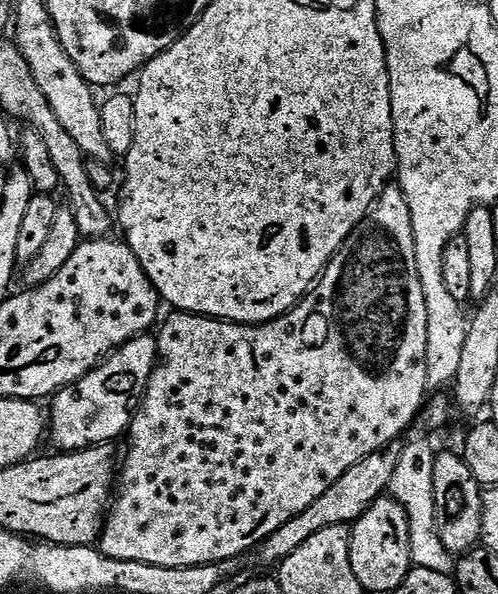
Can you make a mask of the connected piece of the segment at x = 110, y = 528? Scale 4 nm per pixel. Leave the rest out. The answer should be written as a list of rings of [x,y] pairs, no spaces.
[[[388,186],[378,195],[378,201],[370,207],[365,218],[354,227],[352,234],[348,234],[348,238],[342,243],[340,250],[336,250],[336,254],[330,259],[321,276],[314,281],[310,291],[298,301],[296,307],[287,310],[283,316],[278,316],[275,320],[269,320],[263,324],[231,324],[229,320],[213,320],[210,316],[197,316],[191,312],[175,311],[170,315],[174,316],[168,317],[167,320],[165,317],[156,332],[158,362],[154,365],[150,381],[146,383],[146,393],[141,396],[135,414],[130,420],[128,429],[130,445],[126,448],[126,461],[123,464],[121,461],[120,471],[116,476],[116,495],[113,497],[102,525],[100,550],[108,558],[116,558],[124,562],[135,560],[152,566],[200,566],[201,564],[219,564],[221,560],[241,557],[241,552],[246,552],[249,548],[251,550],[257,549],[263,540],[268,539],[276,530],[280,530],[280,526],[284,526],[284,522],[288,522],[288,518],[296,518],[296,514],[308,510],[308,506],[312,506],[312,502],[316,502],[316,498],[320,498],[320,494],[324,494],[324,490],[328,490],[328,486],[332,486],[332,482],[336,482],[336,478],[340,478],[340,474],[344,474],[344,470],[348,470],[348,466],[356,466],[356,462],[368,458],[368,454],[376,454],[383,448],[391,447],[395,443],[394,439],[409,426],[414,415],[417,412],[419,415],[423,411],[428,399],[428,391],[426,392],[428,305],[424,302],[424,286],[420,286],[420,270],[416,270],[416,242],[412,238],[412,214],[408,210],[408,202],[404,198],[401,188],[397,186]]]

